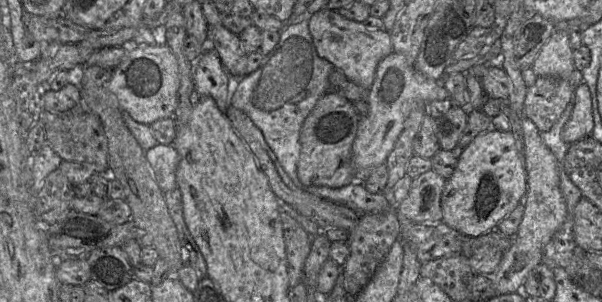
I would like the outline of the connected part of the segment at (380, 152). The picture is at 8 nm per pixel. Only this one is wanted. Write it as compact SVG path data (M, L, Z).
M393 52L382 59L378 64L374 82L369 90L368 114L360 118L352 145L355 180L364 183L372 169L386 163L387 157L393 150L413 108L449 97L449 92L441 81L422 75L403 55Z

